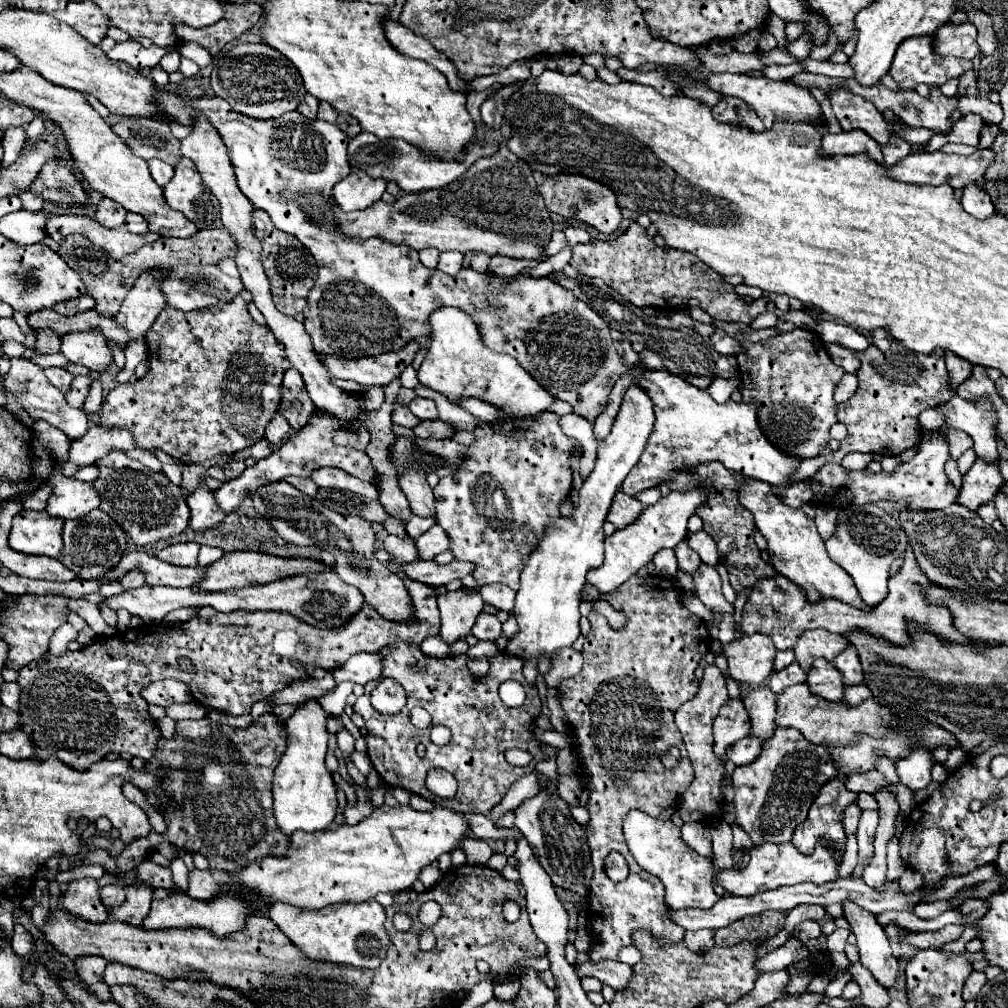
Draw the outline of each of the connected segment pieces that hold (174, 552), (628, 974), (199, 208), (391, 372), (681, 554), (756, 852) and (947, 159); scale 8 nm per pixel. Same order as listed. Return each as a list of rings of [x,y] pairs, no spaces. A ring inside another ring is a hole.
[[[186,542],[186,544],[172,544],[156,552],[156,556],[168,564],[176,566],[198,566],[198,550],[200,544]]]
[[[592,960],[584,962],[580,968],[578,968],[578,976],[594,976],[598,980],[602,980],[604,984],[612,986],[614,990],[622,990],[630,984],[634,972],[632,972],[632,966],[628,964],[622,964],[622,962],[616,962],[616,960],[604,960],[604,964],[592,964]]]
[[[180,156],[172,182],[164,186],[164,198],[174,210],[180,210],[200,230],[222,226],[220,204],[216,196],[208,192],[200,172],[186,156]]]
[[[408,342],[404,348],[380,356],[362,356],[346,360],[342,356],[318,354],[318,358],[330,370],[330,374],[334,374],[334,378],[354,380],[366,386],[382,386],[390,384],[402,374],[402,370],[414,360],[416,350],[418,342]]]
[[[682,542],[680,546],[674,548],[676,550],[676,558],[678,558],[678,570],[684,574],[692,574],[694,570],[700,568],[702,560],[700,556],[688,546],[688,542]]]
[[[766,842],[766,844],[750,850],[750,864],[746,868],[720,870],[720,872],[716,872],[714,882],[720,884],[726,892],[730,892],[734,896],[754,896],[758,892],[774,890],[780,886],[792,886],[792,884],[800,884],[800,882],[814,882],[814,884],[832,882],[838,878],[838,864],[840,864],[842,856],[830,852],[828,846],[834,846],[834,844],[820,842],[812,854],[802,854],[794,848],[792,842],[786,842],[786,844]]]
[[[976,150],[970,156],[944,154],[944,152],[908,154],[906,158],[896,162],[894,166],[890,166],[890,176],[898,178],[902,182],[910,182],[910,184],[932,184],[932,186],[950,184],[952,188],[960,190],[960,188],[964,188],[964,184],[968,184],[968,180],[980,180],[994,160],[996,160],[996,152],[994,150]]]

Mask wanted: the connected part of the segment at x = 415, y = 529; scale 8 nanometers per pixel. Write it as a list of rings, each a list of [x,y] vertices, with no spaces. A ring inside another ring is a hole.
[[[412,516],[408,522],[406,522],[406,530],[408,530],[408,536],[410,538],[418,538],[420,534],[424,534],[428,528],[432,528],[436,522],[432,518],[418,518],[418,516]]]

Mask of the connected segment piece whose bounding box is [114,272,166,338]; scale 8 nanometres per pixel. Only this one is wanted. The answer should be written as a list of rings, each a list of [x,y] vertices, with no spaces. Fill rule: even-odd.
[[[142,272],[128,296],[124,298],[120,312],[116,314],[116,324],[126,328],[132,338],[142,338],[158,314],[164,308],[164,296],[160,296],[160,282],[154,280],[154,274]]]

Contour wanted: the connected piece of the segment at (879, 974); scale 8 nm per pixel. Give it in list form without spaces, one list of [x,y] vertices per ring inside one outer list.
[[[844,904],[844,914],[858,938],[856,946],[860,950],[862,966],[872,972],[880,986],[892,988],[898,974],[898,960],[892,954],[884,928],[876,922],[872,912],[862,910],[856,904]]]

